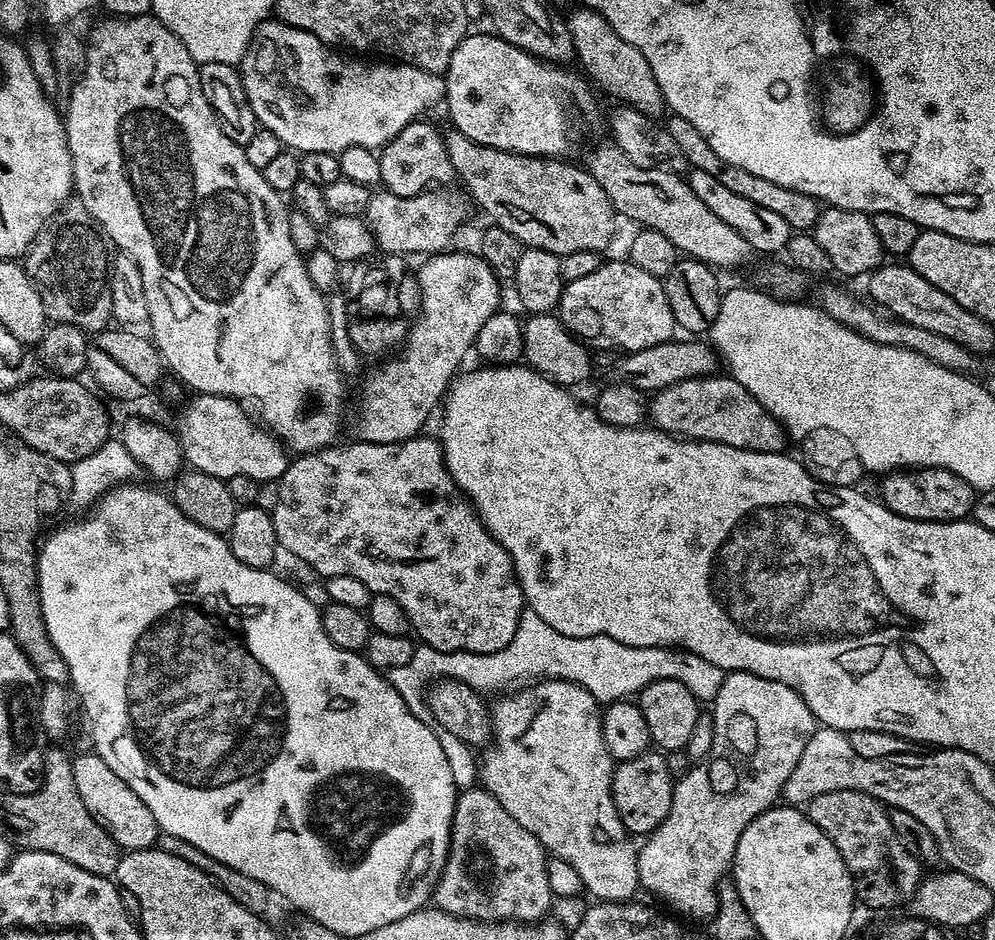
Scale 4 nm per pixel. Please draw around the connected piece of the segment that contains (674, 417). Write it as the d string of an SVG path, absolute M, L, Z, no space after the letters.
M713 374L711 376L699 376L683 380L677 384L671 384L655 393L650 400L650 420L653 425L661 432L667 432L668 435L686 440L713 440L726 446L735 448L745 448L751 452L784 452L784 440L786 433L775 418L768 413L731 374Z

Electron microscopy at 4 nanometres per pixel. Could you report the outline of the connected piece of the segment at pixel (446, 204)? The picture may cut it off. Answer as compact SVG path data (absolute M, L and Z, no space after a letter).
M387 190L373 194L368 203L366 219L368 229L376 240L376 248L381 253L405 258L411 258L415 252L435 254L445 251L451 245L448 243L452 235L467 218L469 208L463 195L455 196L448 191L452 190L429 190L417 196L399 196Z

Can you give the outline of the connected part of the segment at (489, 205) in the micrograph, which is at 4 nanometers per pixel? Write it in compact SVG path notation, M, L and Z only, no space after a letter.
M455 130L444 132L446 152L450 154L450 166L456 171L455 179L461 180L468 187L467 195L472 195L471 203L481 208L489 216L495 227L514 234L520 243L538 250L550 250L563 257L575 252L603 253L604 247L612 240L616 232L618 213L612 207L610 198L606 198L606 190L594 182L587 167L567 164L564 158L545 158L543 156L519 156L506 150L494 150L490 146L482 146L466 134Z

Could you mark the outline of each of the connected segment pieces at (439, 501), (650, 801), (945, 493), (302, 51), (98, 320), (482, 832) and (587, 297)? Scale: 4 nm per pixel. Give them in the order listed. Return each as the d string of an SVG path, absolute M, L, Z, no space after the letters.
M421 434L411 440L403 440L397 444L344 444L324 448L321 452L307 452L295 457L289 463L283 476L278 481L280 489L276 492L276 505L271 505L272 521L277 545L284 548L296 560L309 564L321 578L330 576L349 576L358 578L362 586L366 586L375 595L389 596L406 610L406 618L411 631L423 643L429 644L434 650L443 652L469 652L470 654L494 654L506 646L510 646L510 638L518 630L518 622L526 610L524 591L520 581L516 579L514 562L507 550L492 537L490 530L476 512L471 500L464 495L464 491L454 482L450 470L444 461L444 449L440 447L439 439L427 440L427 435Z
M649 750L638 758L621 760L612 770L612 797L618 810L618 818L637 837L647 837L670 814L674 778L668 769L668 761L659 751Z
M914 468L893 470L883 477L879 499L894 514L911 520L946 522L965 519L973 511L977 493L958 474L945 468Z
M275 18L269 19L267 22L261 24L255 36L253 36L252 43L248 46L247 54L244 55L244 59L241 60L238 65L240 77L242 78L244 89L246 90L246 98L254 110L259 127L271 130L271 132L279 138L281 145L283 145L285 149L295 150L300 154L305 152L335 152L339 154L352 146L379 150L383 148L385 144L392 141L407 124L412 123L413 120L421 119L425 114L428 114L424 112L430 111L439 100L441 103L441 101L445 99L443 75L427 72L421 68L416 68L412 64L402 64L399 62L376 62L380 64L367 64L367 62L364 61L367 59L364 58L343 60L339 54L341 55L335 47L323 44L314 34L310 34L306 30L298 30L289 24L282 24Z
M69 199L68 203L49 218L47 224L36 236L36 241L23 257L24 270L42 298L44 315L52 324L78 326L89 334L99 334L109 327L112 320L112 265L114 248L108 235L100 228L100 223L80 204L79 199Z
M484 787L459 793L454 806L446 866L432 892L435 907L452 916L485 922L539 922L551 913L553 895L546 878L544 847Z
M621 258L613 264L601 263L594 274L586 274L586 278L567 281L564 293L560 295L558 315L565 328L589 349L611 348L621 353L646 350L646 346L665 344L677 335L678 325L670 310L670 302L666 298L664 281L654 274L646 274L646 270L638 270L627 259Z

